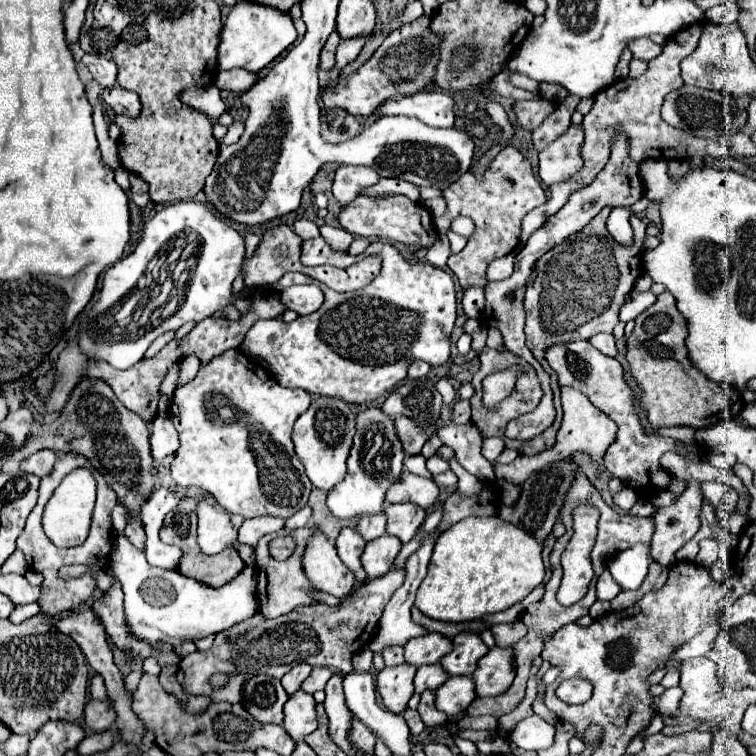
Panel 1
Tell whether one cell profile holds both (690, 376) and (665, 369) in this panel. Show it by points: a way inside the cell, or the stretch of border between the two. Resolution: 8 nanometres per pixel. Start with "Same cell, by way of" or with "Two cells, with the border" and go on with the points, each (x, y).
Same cell, by way of (678, 372)

